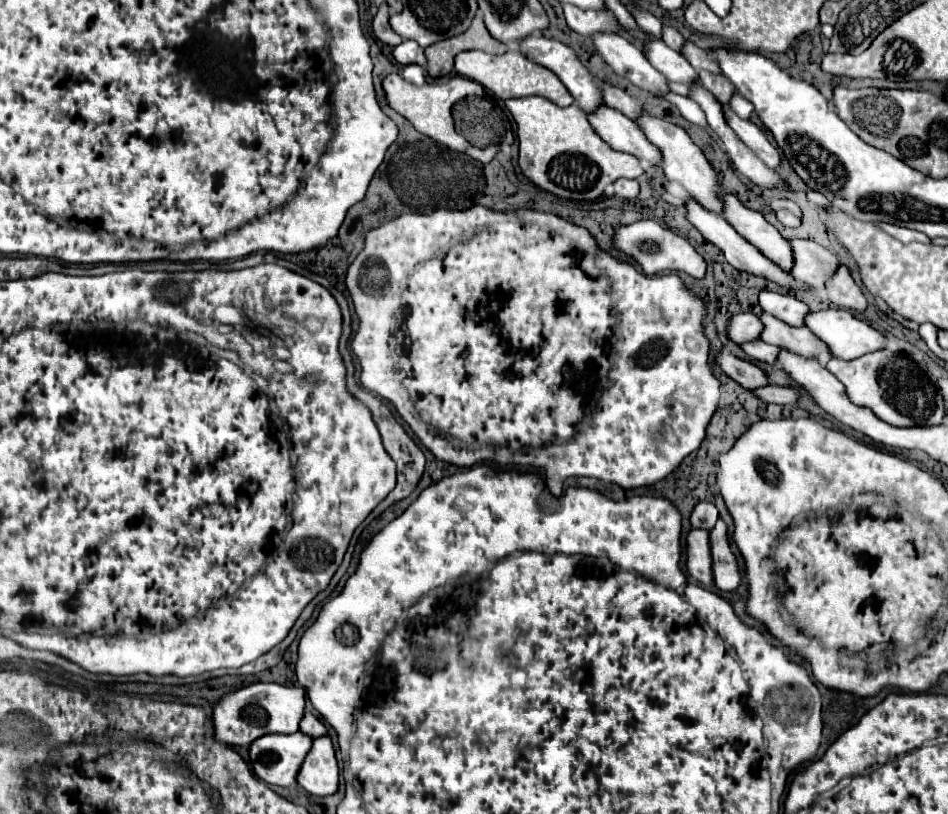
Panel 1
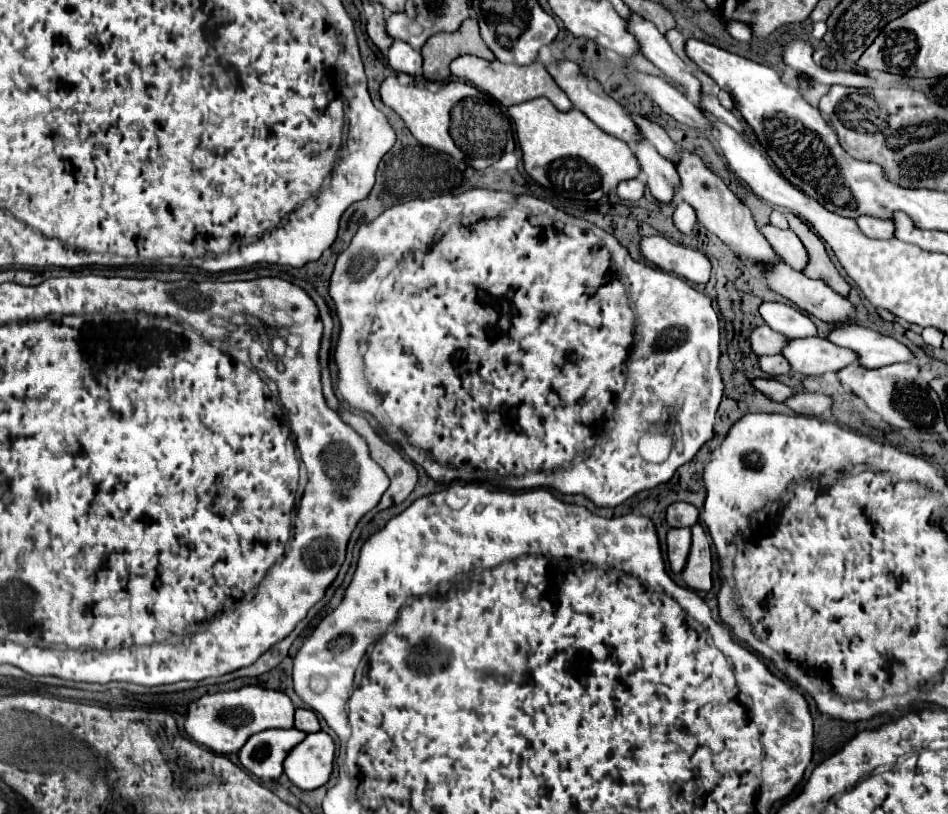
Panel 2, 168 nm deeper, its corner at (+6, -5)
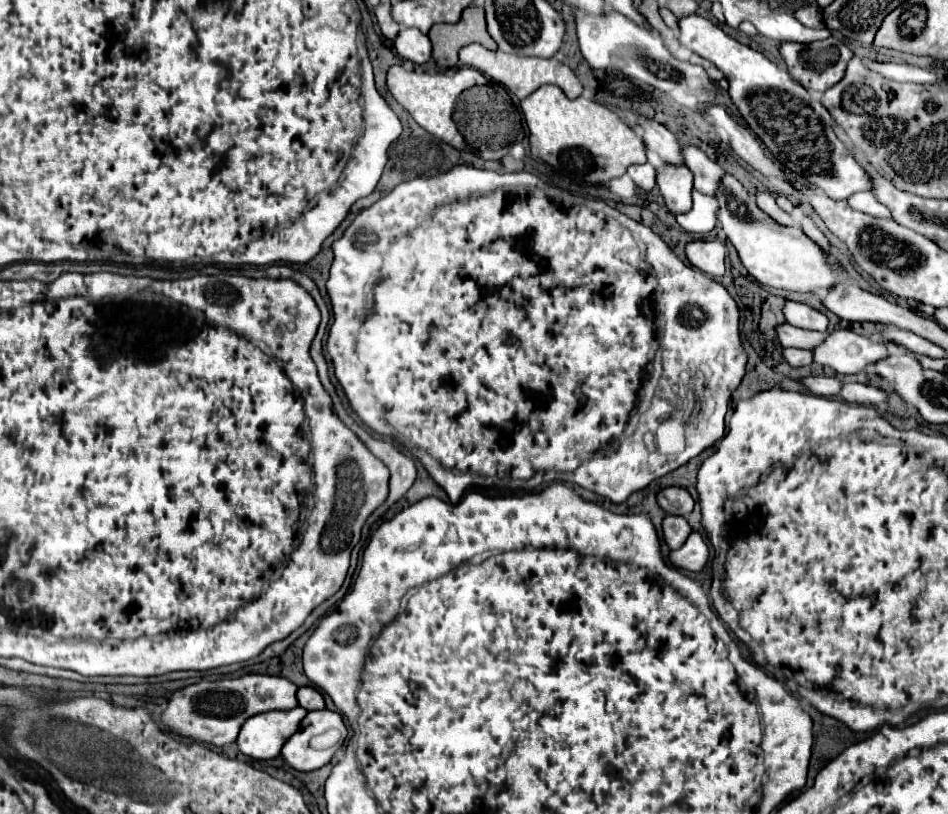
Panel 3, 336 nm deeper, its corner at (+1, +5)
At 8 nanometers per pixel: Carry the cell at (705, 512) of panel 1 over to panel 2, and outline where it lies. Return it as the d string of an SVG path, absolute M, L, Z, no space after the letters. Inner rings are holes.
M672 503L668 507L666 521L670 527L692 527L698 523L698 509L690 503Z

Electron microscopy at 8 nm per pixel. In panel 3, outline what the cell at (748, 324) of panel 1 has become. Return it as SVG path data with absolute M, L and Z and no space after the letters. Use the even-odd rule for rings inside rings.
M789 323L779 325L777 333L779 333L779 341L781 341L783 347L813 349L813 347L821 345L821 341L825 339L825 335L819 333L819 331L805 331L805 329L793 327L793 325L789 325Z

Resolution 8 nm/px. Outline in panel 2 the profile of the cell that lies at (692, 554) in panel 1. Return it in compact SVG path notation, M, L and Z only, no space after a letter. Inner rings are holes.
M688 527L668 531L668 563L672 573L680 575L684 571L690 547L692 547L692 533Z

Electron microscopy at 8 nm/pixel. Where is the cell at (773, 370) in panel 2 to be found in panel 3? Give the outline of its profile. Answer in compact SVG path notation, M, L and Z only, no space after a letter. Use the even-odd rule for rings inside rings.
M785 349L783 355L789 361L789 365L793 365L793 367L803 367L803 365L813 363L813 353L805 351L805 349Z

